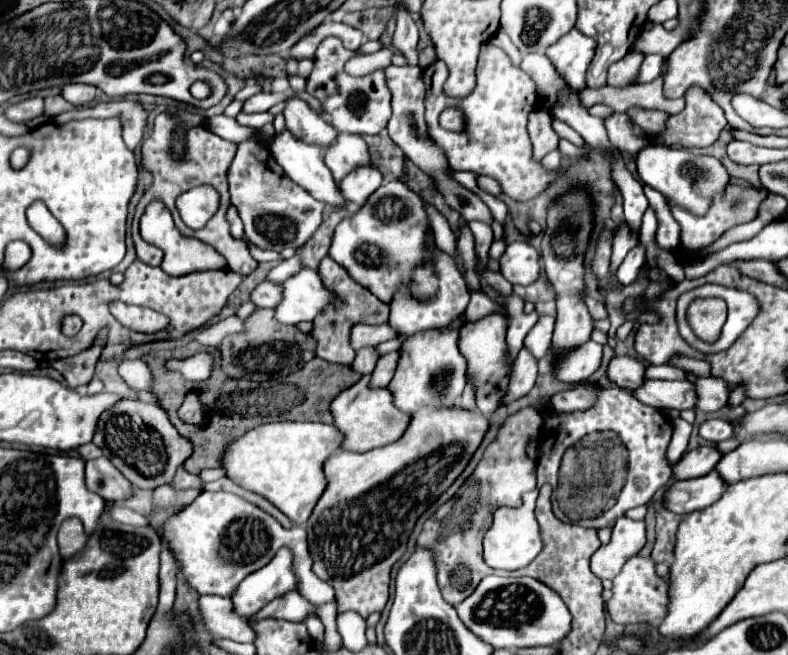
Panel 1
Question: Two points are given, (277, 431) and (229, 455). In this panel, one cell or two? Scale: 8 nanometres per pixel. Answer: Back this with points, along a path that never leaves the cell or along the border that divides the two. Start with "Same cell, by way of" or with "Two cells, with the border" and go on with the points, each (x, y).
Same cell, by way of (253, 449)

